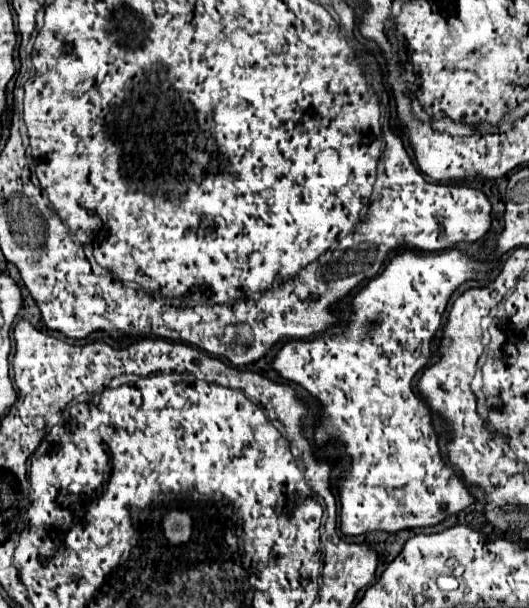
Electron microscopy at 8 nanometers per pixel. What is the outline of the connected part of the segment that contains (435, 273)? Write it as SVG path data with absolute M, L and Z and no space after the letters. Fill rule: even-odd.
M405 250L405 252L399 252L391 258L391 262L387 264L387 268L383 270L381 276L373 278L367 282L367 286L353 298L353 316L351 316L351 322L349 322L349 328L345 330L345 334L341 336L327 336L327 338L321 338L323 344L323 354L321 356L277 356L275 362L273 362L273 368L287 380L291 382L297 382L301 384L311 396L315 396L323 408L325 408L325 416L323 416L323 424L321 424L321 432L325 438L337 438L337 440L343 440L345 442L345 448L347 448L347 456L351 460L351 468L339 476L334 488L341 494L341 530L343 534L349 534L349 536L359 536L363 532L369 532L369 530L385 530L385 532L399 532L403 528L419 528L419 526L433 526L437 522L441 522L443 518L451 516L451 514L457 514L461 512L463 508L469 506L471 498L469 498L469 492L465 488L465 484L457 478L455 470L451 466L445 466L445 460L437 448L437 432L433 430L433 424L431 424L431 410L427 408L427 404L421 400L419 394L415 394L415 388L413 388L413 376L427 364L429 356L431 356L431 340L435 338L439 326L441 326L441 316L445 312L445 304L449 300L449 296L457 290L459 284L463 284L465 280L471 280L471 278L485 278L489 272L489 266L487 264L477 264L473 262L473 258L469 256L463 256L461 252L457 250L451 250L451 252L441 252L441 254L415 254L411 250ZM345 342L355 342L355 352L345 352Z

